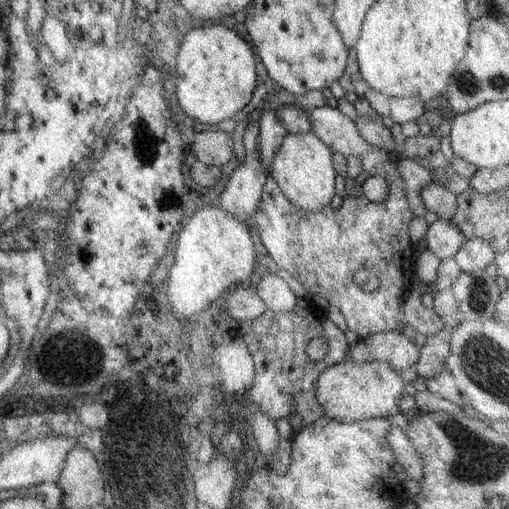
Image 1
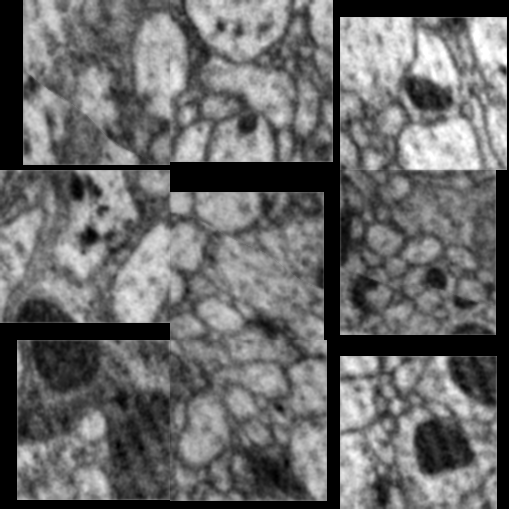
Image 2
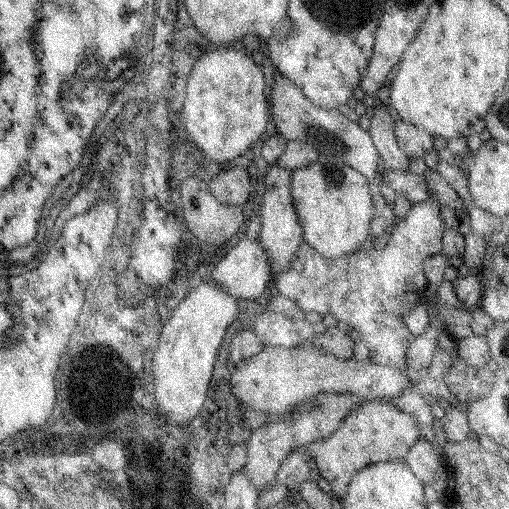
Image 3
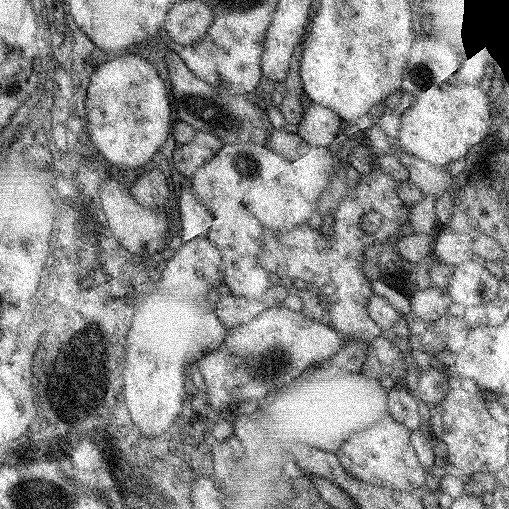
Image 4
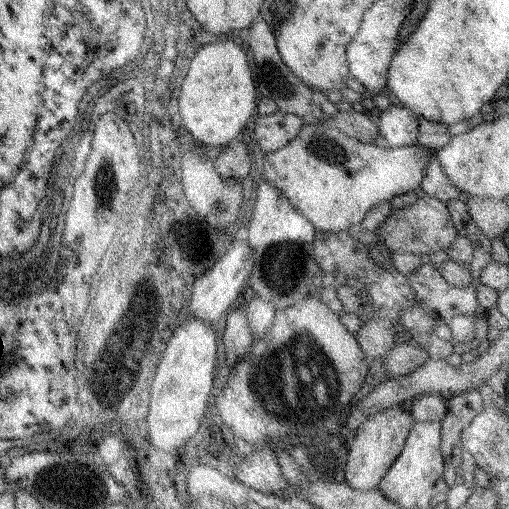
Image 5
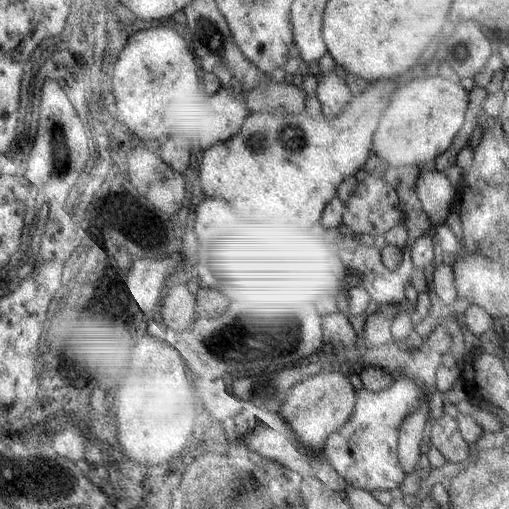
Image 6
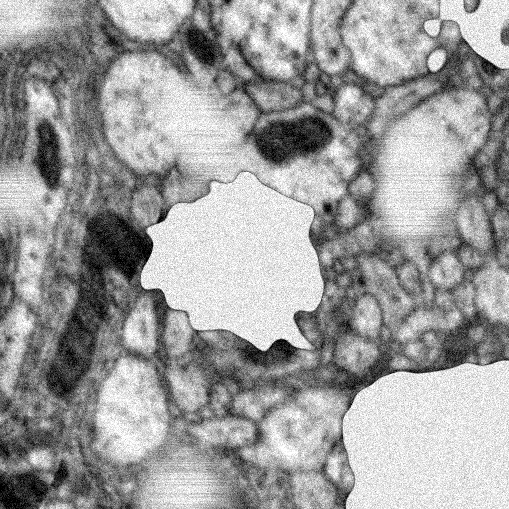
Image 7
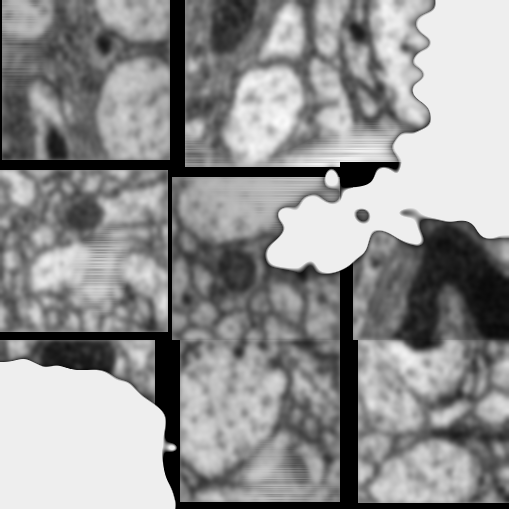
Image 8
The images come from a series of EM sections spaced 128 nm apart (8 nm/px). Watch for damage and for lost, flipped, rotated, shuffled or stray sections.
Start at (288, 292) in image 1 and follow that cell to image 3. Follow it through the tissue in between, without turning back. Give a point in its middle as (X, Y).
(273, 330)

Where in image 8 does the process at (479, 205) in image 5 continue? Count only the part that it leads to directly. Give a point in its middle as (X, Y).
(286, 302)

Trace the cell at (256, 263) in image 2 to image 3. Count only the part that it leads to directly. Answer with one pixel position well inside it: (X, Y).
(371, 290)

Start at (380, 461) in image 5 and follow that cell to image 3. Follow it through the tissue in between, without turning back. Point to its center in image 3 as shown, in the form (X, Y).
(375, 433)

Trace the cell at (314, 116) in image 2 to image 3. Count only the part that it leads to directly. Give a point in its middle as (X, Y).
(381, 129)

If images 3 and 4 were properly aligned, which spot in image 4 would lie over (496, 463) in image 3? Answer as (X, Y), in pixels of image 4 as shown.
(478, 404)

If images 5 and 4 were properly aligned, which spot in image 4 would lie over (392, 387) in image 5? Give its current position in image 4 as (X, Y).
(356, 373)

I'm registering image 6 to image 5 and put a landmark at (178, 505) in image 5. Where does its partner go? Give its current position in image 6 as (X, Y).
(182, 501)

